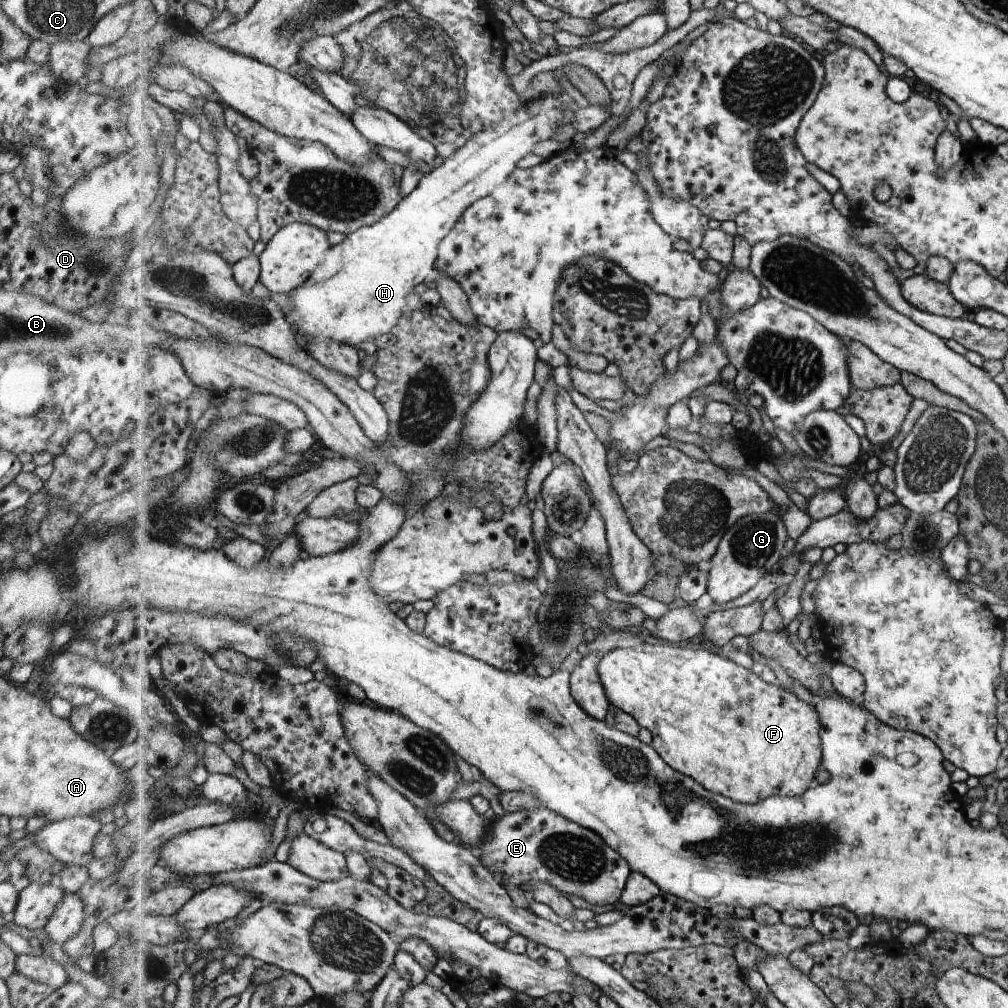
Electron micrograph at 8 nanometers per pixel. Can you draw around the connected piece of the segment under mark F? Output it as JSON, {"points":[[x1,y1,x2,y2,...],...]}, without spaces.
{"points":[[641,643,626,649,615,649,610,652,600,664,600,677,608,693,608,699,618,710,628,712,637,719,640,726,648,729,653,736,653,746,663,756,663,760,677,768,677,772,685,772,705,786,707,790,732,798,738,803,757,804,772,796,796,797,803,796,811,787,815,786,815,774,822,764,821,715,817,706,817,700,810,702,797,698,789,689,779,684,771,684,757,676,751,669,744,668,727,659,724,654,711,654,707,650,691,650,679,646,667,646,663,644]]}

